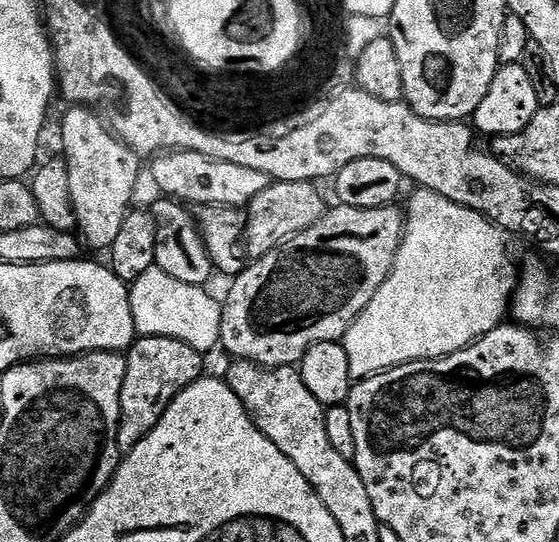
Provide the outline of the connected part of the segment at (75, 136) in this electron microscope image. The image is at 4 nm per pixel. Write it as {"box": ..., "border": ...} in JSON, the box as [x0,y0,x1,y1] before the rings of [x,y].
{"box":[61,106,142,250],"border":[[[73,106],[68,110],[70,112],[61,120],[61,144],[65,147],[63,159],[69,166],[71,198],[77,215],[77,227],[88,247],[90,244],[93,248],[108,250],[113,247],[115,237],[123,226],[123,218],[131,210],[132,204],[129,203],[132,202],[133,191],[137,188],[137,175],[141,172],[142,161],[136,152],[132,152],[122,140],[113,135],[108,123],[96,111],[84,106]]]}

